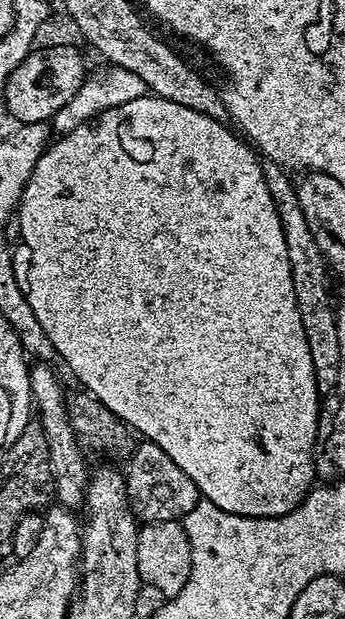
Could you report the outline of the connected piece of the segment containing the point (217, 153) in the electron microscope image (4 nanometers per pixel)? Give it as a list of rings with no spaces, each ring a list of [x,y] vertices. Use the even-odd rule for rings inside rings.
[[[157,95],[137,97],[123,105],[113,105],[111,109],[103,109],[97,117],[90,118],[82,125],[73,126],[69,130],[71,133],[64,134],[61,141],[55,140],[47,145],[42,153],[43,155],[48,155],[48,152],[50,152],[48,169],[46,169],[48,171],[46,177],[50,179],[50,183],[36,181],[36,189],[39,191],[36,196],[36,211],[30,217],[16,217],[16,221],[22,228],[22,237],[26,240],[27,247],[30,248],[28,249],[28,259],[36,259],[36,261],[44,263],[44,267],[46,267],[46,273],[34,273],[32,299],[28,299],[28,303],[32,307],[32,312],[35,313],[36,319],[40,319],[40,327],[44,329],[44,335],[48,337],[52,347],[56,347],[56,351],[62,349],[61,353],[65,353],[70,364],[75,366],[75,372],[72,375],[73,380],[78,380],[82,384],[79,386],[85,392],[102,397],[102,401],[106,401],[109,411],[118,409],[115,415],[135,434],[140,435],[146,429],[142,437],[152,443],[162,441],[162,437],[166,437],[166,433],[170,433],[170,437],[174,437],[174,441],[178,441],[178,433],[182,433],[182,421],[190,421],[190,417],[198,417],[198,413],[206,413],[206,417],[202,417],[202,421],[206,421],[206,433],[210,433],[210,413],[214,413],[214,473],[189,473],[188,479],[192,479],[192,483],[196,483],[198,482],[198,477],[202,477],[202,488],[198,490],[199,493],[206,489],[206,485],[210,485],[210,495],[206,500],[214,497],[212,503],[224,511],[244,515],[245,517],[282,517],[306,500],[306,494],[312,488],[310,480],[315,480],[316,477],[315,445],[317,443],[318,419],[320,416],[320,409],[318,410],[320,394],[317,380],[314,377],[308,340],[305,339],[304,326],[301,323],[299,308],[296,305],[296,296],[292,285],[292,271],[289,270],[288,252],[284,241],[284,231],[281,227],[280,216],[277,214],[276,203],[273,202],[273,197],[269,194],[268,184],[265,183],[263,162],[258,161],[253,147],[248,142],[241,141],[228,126],[229,124],[217,121],[200,111],[194,111],[192,107],[186,107]],[[83,353],[92,353],[97,360],[90,367],[86,367]]]

